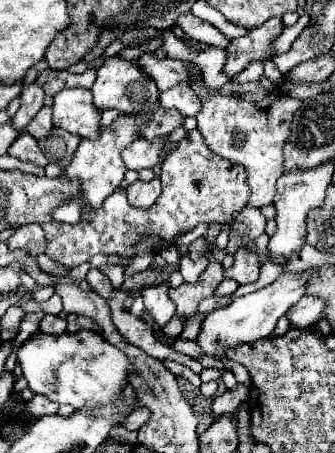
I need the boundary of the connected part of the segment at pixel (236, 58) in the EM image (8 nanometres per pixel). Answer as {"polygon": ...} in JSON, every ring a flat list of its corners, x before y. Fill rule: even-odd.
{"polygon":[[281,18,267,20,261,28,251,28,247,36,229,40,227,46,227,62,223,66,223,72,231,78,237,72,241,72,251,60,267,60,273,56,271,40,277,38,283,30]]}

